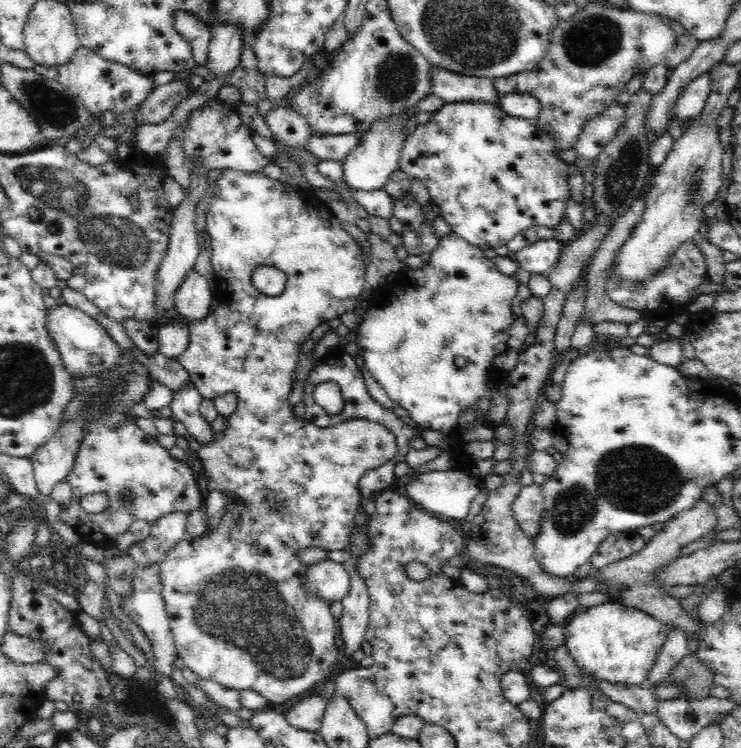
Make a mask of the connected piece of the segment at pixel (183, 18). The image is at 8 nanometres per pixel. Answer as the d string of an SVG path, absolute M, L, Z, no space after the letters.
M184 11L175 13L174 26L179 34L184 36L186 43L190 44L194 62L203 65L206 62L206 54L208 54L210 28L202 24L199 18Z

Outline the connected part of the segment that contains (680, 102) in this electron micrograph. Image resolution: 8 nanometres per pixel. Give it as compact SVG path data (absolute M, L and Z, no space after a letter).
M707 73L698 76L696 80L690 81L680 93L678 100L674 103L675 119L679 121L690 121L706 106L706 97L709 93L709 76Z

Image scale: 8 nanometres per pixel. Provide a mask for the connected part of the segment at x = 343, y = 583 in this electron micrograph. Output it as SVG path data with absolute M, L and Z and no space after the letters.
M322 559L307 566L308 572L302 578L309 594L318 594L328 604L339 602L348 594L350 580L343 563Z

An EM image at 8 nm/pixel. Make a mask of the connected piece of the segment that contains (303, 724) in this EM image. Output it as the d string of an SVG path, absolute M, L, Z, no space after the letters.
M307 694L285 714L286 722L290 727L299 728L302 731L318 732L325 711L325 702L322 697Z

